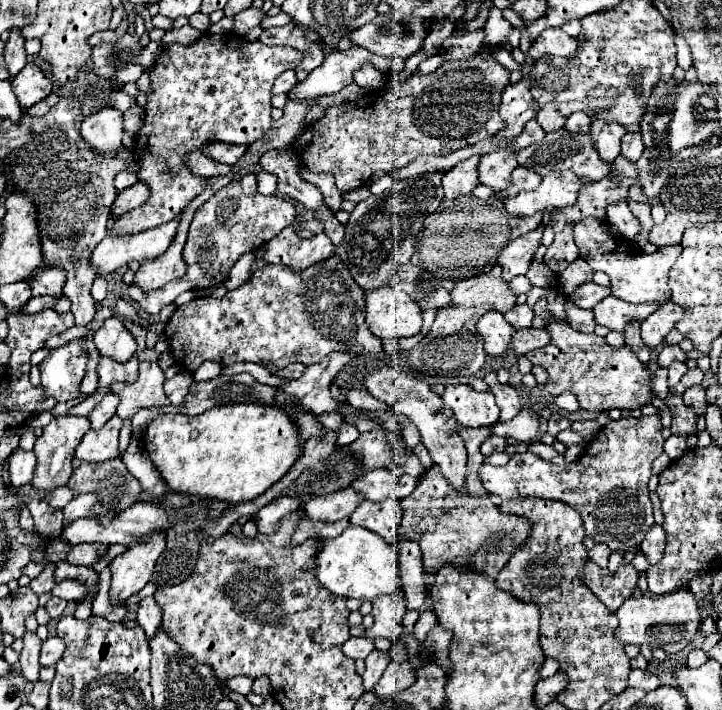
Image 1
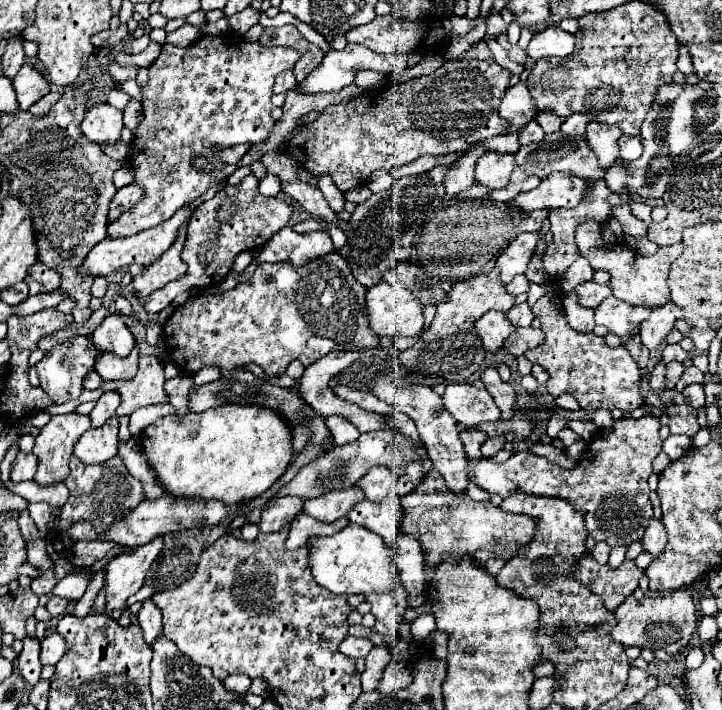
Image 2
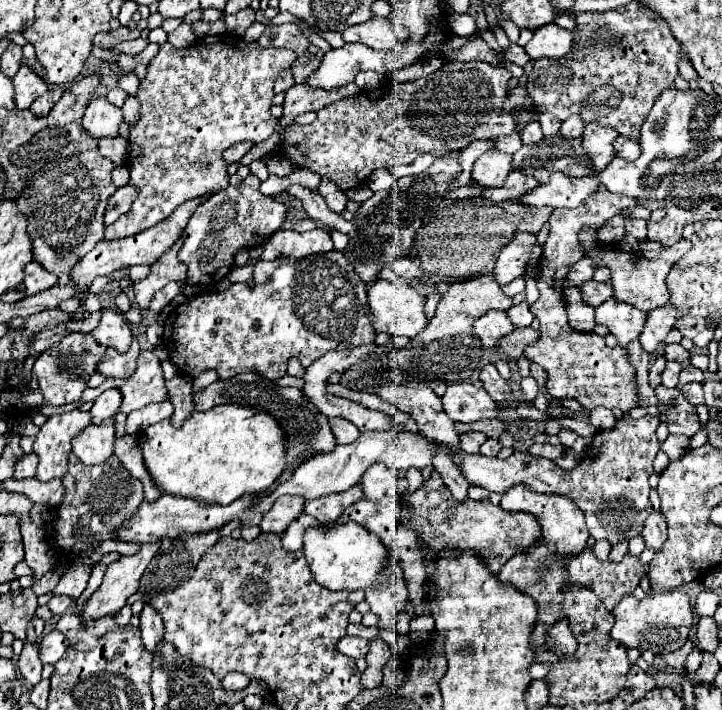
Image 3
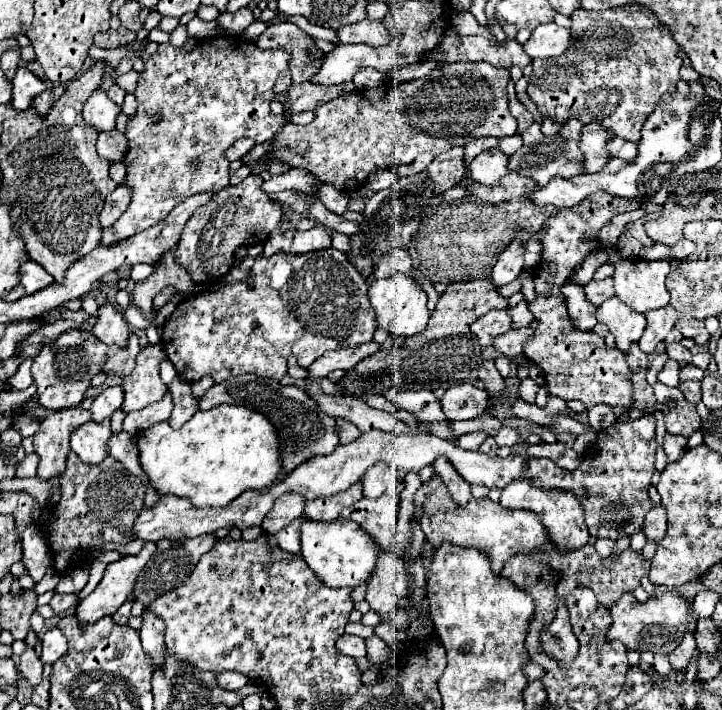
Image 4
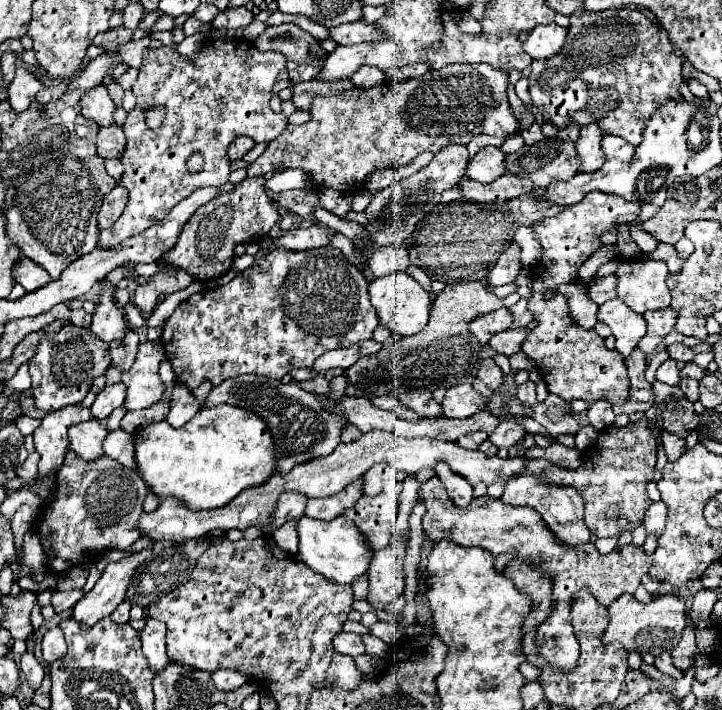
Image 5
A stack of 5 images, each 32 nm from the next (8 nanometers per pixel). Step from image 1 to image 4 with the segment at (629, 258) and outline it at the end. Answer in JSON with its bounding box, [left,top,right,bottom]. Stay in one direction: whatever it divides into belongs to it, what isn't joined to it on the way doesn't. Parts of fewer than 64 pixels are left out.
[608,238,694,312]

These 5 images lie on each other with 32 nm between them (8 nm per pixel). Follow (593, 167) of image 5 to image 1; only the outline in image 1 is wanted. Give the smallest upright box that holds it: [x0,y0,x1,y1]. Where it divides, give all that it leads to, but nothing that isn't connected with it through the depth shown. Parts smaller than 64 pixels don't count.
[590,120,624,164]

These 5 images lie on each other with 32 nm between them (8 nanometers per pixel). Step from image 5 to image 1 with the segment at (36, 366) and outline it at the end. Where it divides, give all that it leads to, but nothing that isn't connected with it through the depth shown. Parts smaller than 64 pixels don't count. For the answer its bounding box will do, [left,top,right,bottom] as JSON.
[40,340,88,402]

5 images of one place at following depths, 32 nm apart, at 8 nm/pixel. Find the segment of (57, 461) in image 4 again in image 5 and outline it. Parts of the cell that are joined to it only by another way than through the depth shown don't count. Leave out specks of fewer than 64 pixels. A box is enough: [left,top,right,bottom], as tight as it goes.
[34,404,92,478]

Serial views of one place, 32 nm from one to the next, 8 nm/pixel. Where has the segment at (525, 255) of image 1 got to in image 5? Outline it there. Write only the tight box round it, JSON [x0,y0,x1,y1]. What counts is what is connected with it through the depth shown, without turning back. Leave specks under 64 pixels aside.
[486,242,522,286]

